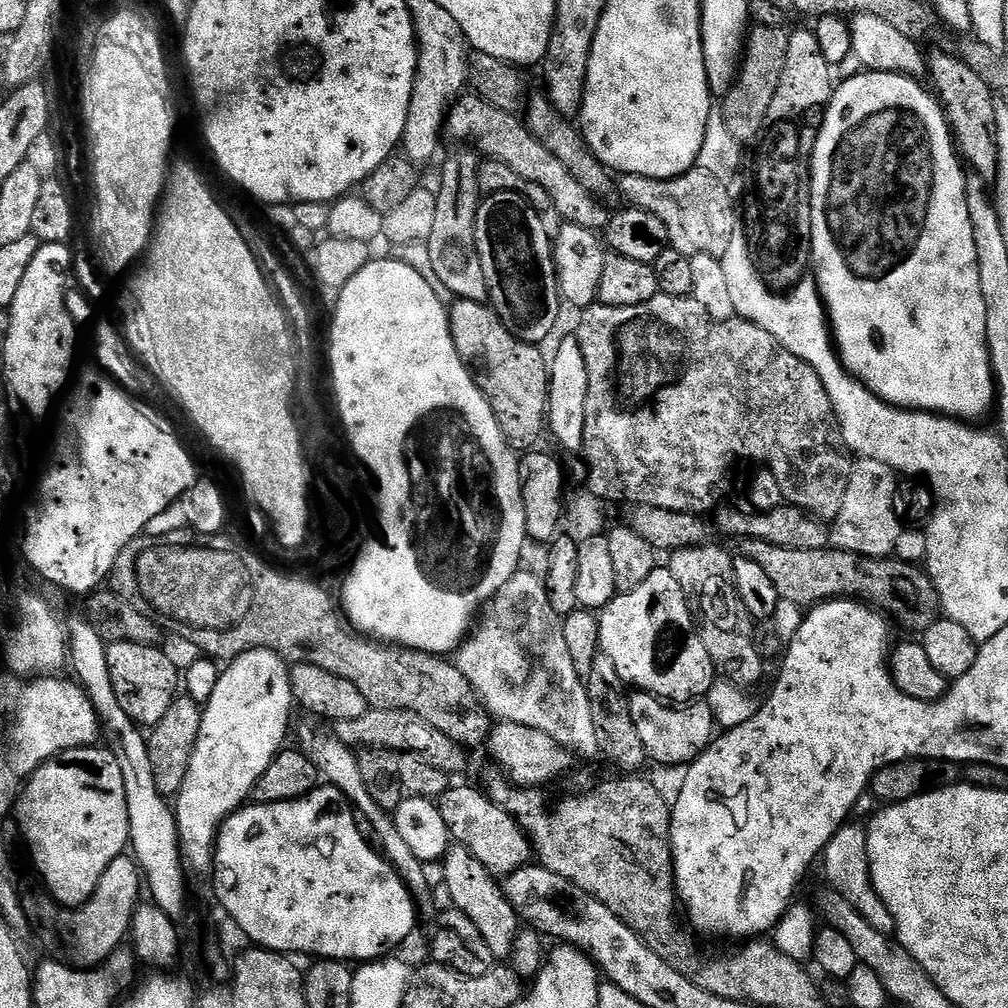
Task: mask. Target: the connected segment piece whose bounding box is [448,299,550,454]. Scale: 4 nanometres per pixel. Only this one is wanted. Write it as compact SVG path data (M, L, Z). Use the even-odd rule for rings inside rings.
M453 299L448 308L448 325L454 346L490 402L506 442L517 454L533 451L546 436L548 422L550 364L546 356L544 360L537 345L514 338L498 318L496 309L488 304Z

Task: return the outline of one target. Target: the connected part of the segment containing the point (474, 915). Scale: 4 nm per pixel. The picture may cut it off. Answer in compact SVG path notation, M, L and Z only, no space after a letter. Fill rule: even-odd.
M453 843L449 847L442 867L444 867L444 888L452 899L451 907L466 914L466 918L474 922L474 927L478 930L478 934L482 934L486 946L490 946L493 961L507 961L514 950L514 938L520 933L522 921L514 906L510 906L501 881L492 876L490 870L486 870L486 866L482 866L482 862L478 862L478 858L470 854L470 850L466 850L458 843Z

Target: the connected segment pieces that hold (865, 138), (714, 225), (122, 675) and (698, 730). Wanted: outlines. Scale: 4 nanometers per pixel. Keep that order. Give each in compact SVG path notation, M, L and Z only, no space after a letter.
M861 71L861 76L852 76L849 80L844 80L835 85L832 93L832 100L828 103L826 111L818 124L816 134L816 145L812 155L812 258L814 265L814 279L820 288L820 297L824 300L824 307L828 310L828 319L832 335L834 337L834 347L840 353L840 360L847 368L851 376L861 380L874 395L882 398L887 404L892 404L896 408L910 408L918 412L935 412L941 416L951 416L957 420L965 422L976 422L979 416L984 416L988 411L993 411L994 405L998 400L996 391L996 381L992 375L992 363L988 353L988 339L986 338L986 301L982 298L982 282L978 282L978 250L974 246L974 226L970 222L970 210L968 209L968 180L965 165L958 155L957 145L954 143L953 131L948 123L946 109L939 99L931 91L928 92L920 85L921 81L914 76L903 76L900 72L870 72Z
M698 166L669 180L642 178L638 174L621 175L618 187L623 199L631 207L658 214L668 231L668 243L671 248L687 256L710 254L722 257L732 239L738 234L736 204L728 193L729 185L706 174Z
M134 642L109 644L108 665L110 666L110 682L114 682L114 694L118 694L118 706L122 706L126 714L130 714L133 722L141 726L151 726L162 722L162 714L166 714L166 710L170 710L170 706L176 701L178 695L176 683L181 676L174 662L166 658L163 647L138 646Z
M636 694L636 697L628 700L628 709L632 712L632 721L638 726L638 738L642 738L642 746L653 765L687 766L709 748L717 735L716 719L712 717L712 711L706 702L693 702L683 706L661 706L652 702L649 708L648 703L650 700L647 695Z

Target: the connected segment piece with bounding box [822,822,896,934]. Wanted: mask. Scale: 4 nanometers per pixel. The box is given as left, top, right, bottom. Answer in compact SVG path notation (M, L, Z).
M849 822L838 830L838 834L834 834L834 838L830 838L822 853L823 864L824 876L828 879L827 887L831 891L838 893L846 902L850 902L850 906L854 906L854 910L858 910L858 914L862 914L862 918L866 918L866 922L874 926L874 930L895 933L894 914L886 910L882 898L872 885L872 875L868 865L868 830L863 823Z

